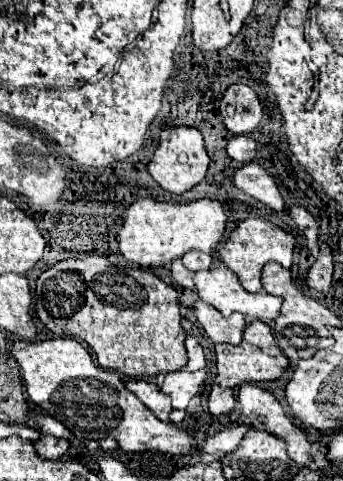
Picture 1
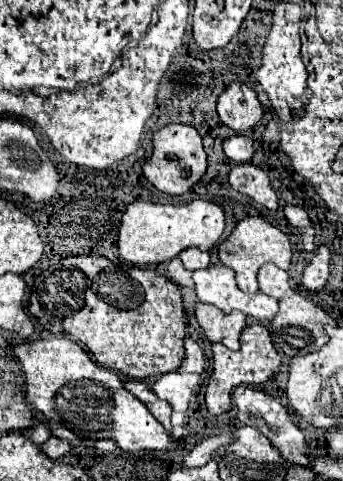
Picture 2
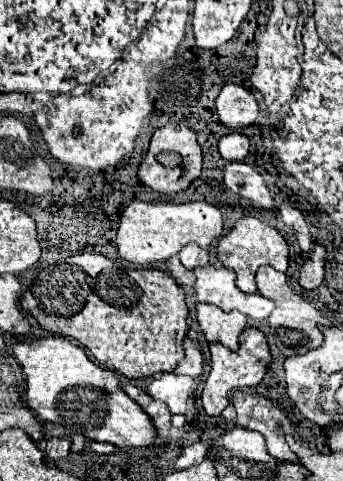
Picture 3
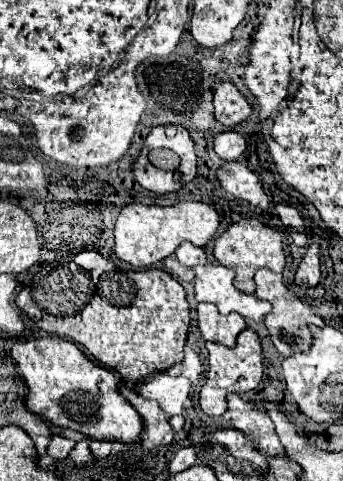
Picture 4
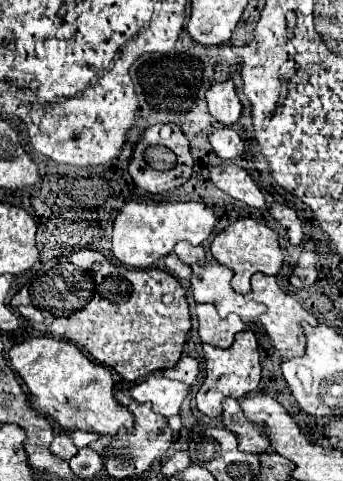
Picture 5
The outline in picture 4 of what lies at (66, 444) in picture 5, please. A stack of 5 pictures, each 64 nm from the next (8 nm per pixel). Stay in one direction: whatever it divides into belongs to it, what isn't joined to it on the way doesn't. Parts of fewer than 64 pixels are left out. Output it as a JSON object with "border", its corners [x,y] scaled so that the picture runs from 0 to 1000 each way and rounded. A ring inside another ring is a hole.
{"border":[[[157,902],[152,911],[146,911],[146,923],[140,923],[140,944],[157,952],[157,956],[187,956],[198,944],[204,944],[204,936],[216,931],[216,915],[198,915],[198,911],[187,911],[187,906],[175,906],[175,902]]]}

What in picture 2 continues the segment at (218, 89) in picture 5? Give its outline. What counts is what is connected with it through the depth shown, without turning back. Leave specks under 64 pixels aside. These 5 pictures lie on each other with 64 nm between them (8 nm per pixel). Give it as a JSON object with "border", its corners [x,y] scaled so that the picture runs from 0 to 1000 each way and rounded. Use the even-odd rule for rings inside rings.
{"border":[[[671,175],[636,204],[636,237],[647,258],[694,279],[711,279],[758,254],[764,220],[729,179]]]}

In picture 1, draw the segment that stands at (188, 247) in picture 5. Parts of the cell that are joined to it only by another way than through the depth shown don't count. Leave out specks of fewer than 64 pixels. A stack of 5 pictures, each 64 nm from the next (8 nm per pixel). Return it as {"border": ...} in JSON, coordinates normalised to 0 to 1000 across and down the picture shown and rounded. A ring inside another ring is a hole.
{"border":[[[548,524],[536,528],[531,536],[536,553],[560,565],[577,565],[577,561],[606,561],[612,549],[618,549],[618,532],[612,528],[595,528],[595,524]]]}

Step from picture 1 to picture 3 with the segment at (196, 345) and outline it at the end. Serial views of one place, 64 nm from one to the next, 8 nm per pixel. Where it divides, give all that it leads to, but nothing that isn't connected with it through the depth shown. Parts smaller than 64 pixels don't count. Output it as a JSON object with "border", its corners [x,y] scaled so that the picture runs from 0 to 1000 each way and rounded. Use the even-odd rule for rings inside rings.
{"border":[[[554,703],[536,707],[536,728],[542,728],[542,740],[525,748],[525,757],[519,757],[519,765],[507,773],[513,778],[548,778],[548,782],[577,786],[589,778],[589,769],[595,769],[589,732],[577,728],[577,719]]]}

